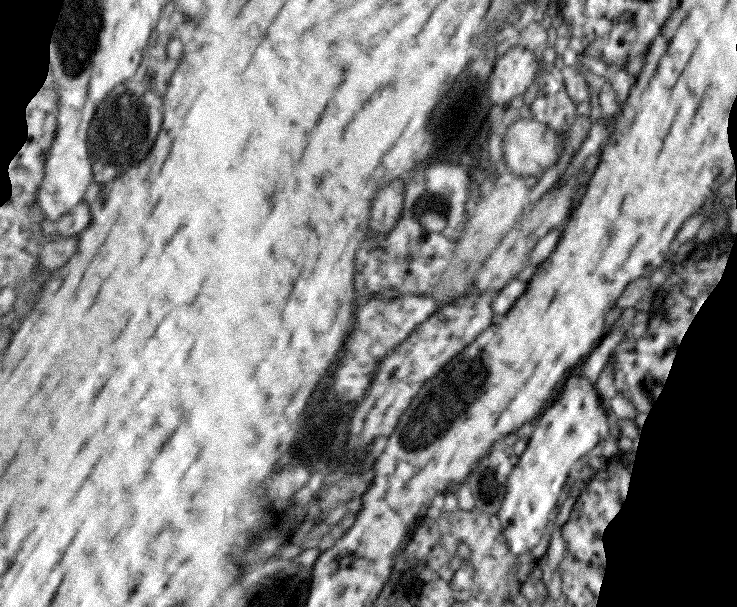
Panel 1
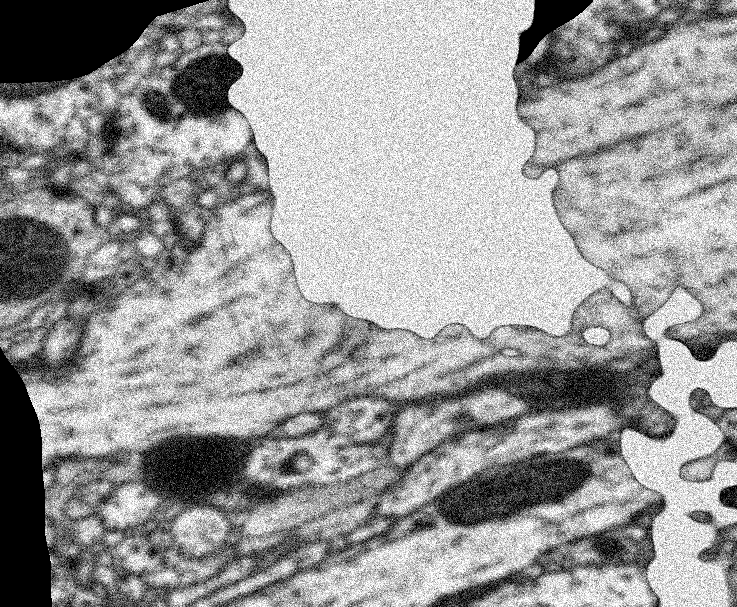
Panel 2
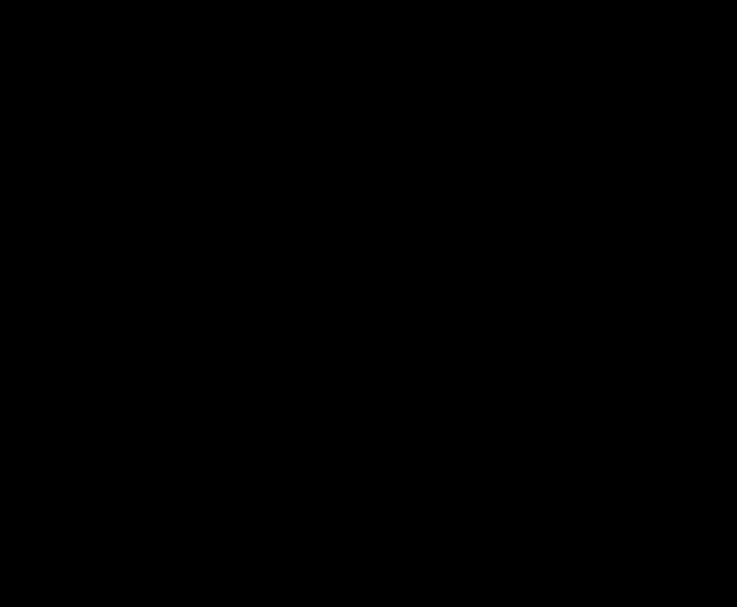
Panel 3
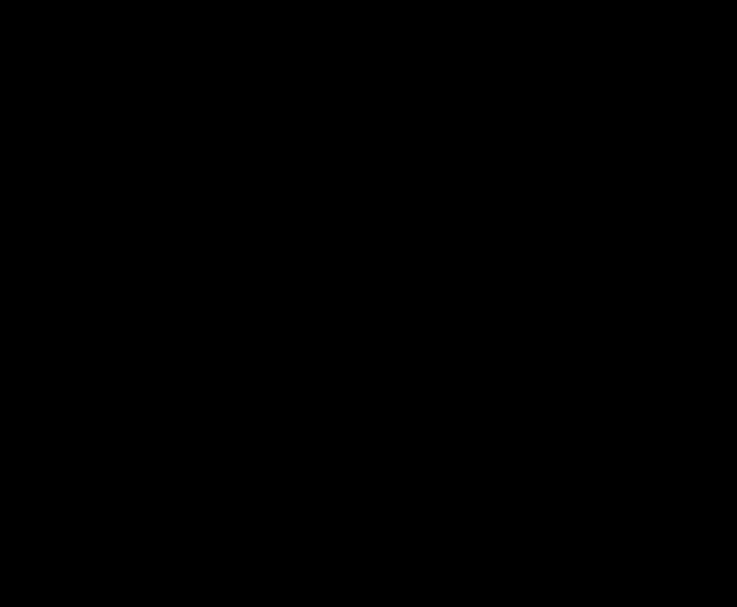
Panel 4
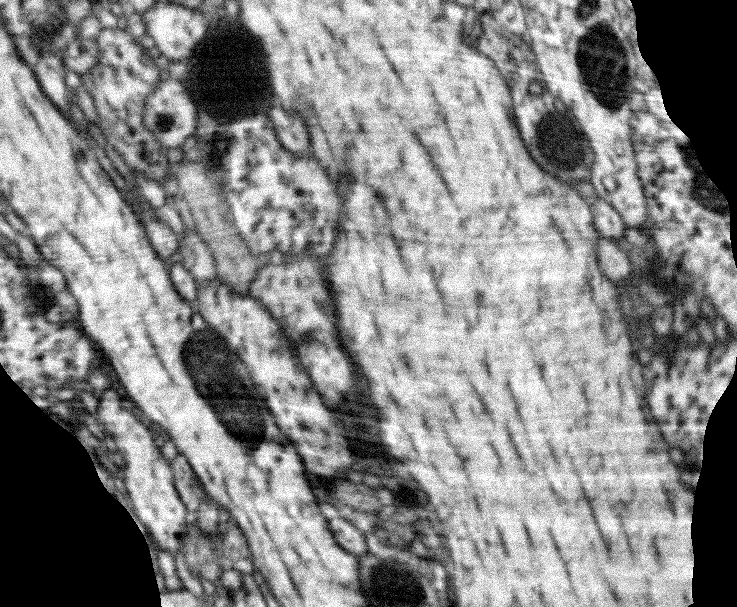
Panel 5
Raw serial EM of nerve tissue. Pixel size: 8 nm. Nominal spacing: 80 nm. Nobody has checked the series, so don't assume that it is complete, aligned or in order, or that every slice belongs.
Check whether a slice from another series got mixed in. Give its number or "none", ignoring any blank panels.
none

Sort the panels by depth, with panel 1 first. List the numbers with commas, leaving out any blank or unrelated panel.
1, 2, 5

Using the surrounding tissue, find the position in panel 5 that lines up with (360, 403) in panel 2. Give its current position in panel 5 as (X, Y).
(325, 209)

